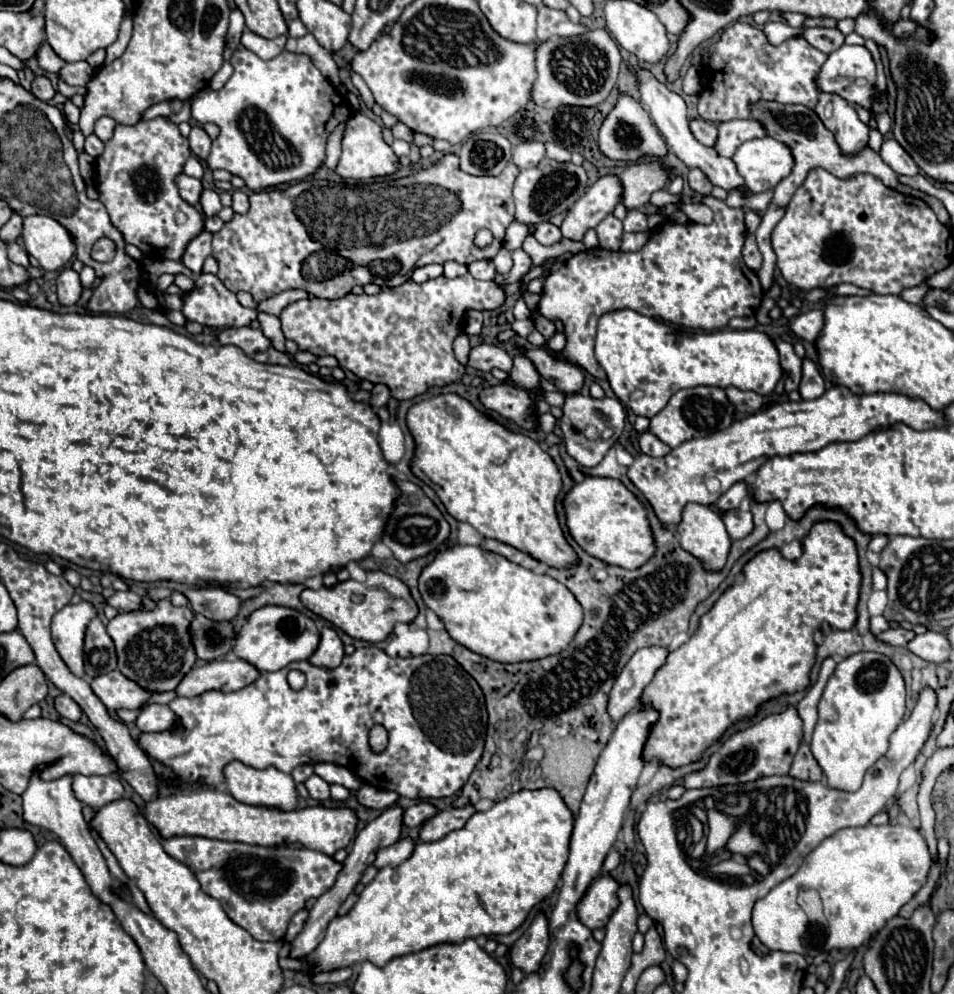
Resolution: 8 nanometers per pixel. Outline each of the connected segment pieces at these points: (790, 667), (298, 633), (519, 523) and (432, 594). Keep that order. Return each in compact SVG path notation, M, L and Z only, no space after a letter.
M825 520L811 526L809 534L801 540L801 548L803 554L797 560L787 560L777 548L755 554L743 566L745 580L733 584L717 598L711 610L699 618L697 632L681 648L673 650L667 662L655 672L639 700L641 706L659 712L659 720L651 726L643 748L643 762L669 764L669 768L699 762L703 752L719 742L731 724L753 718L763 702L781 694L795 694L811 684L809 674L817 654L815 632L821 630L823 622L839 630L853 628L861 590L855 540L837 522Z
M265 606L255 610L249 616L247 624L241 630L237 630L233 652L239 658L251 662L257 670L273 672L285 668L291 662L309 660L311 654L317 650L317 646L319 646L319 630L309 616L291 608Z
M439 394L415 404L407 414L407 426L417 444L411 464L413 474L437 492L443 506L455 520L467 522L485 538L493 538L527 552L547 566L573 568L579 564L575 550L565 540L555 510L555 500L563 488L559 468L533 438L505 430L457 394Z
M455 546L439 552L421 572L419 590L423 602L445 622L451 638L501 664L553 656L569 646L583 624L583 608L567 586L479 546Z

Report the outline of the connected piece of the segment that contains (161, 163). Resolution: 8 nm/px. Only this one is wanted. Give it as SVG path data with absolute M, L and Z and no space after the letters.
M159 116L141 120L135 126L119 124L115 136L105 142L103 154L95 160L97 192L111 224L123 234L127 244L137 246L153 260L181 260L187 244L203 232L201 212L179 196L175 184L189 156L187 138L179 134L169 118Z

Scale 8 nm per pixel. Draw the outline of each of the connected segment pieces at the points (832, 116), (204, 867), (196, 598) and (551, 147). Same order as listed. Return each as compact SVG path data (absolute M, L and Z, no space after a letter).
M821 92L815 106L817 116L835 134L845 154L857 154L869 140L869 128L859 120L855 108L837 94Z
M157 830L153 832L169 856L193 870L201 888L221 902L227 916L261 942L283 940L291 916L303 910L309 898L319 898L327 892L341 870L341 864L337 864L331 856L309 848L267 848L197 836L175 836L163 840Z
M219 586L187 588L183 594L187 596L195 614L203 614L211 620L233 620L241 608L241 600Z
M547 144L547 156L557 160L557 162L569 162L571 160L571 152L557 146L557 144Z

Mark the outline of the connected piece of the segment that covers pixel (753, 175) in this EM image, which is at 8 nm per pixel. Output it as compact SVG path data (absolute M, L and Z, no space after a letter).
M771 136L747 140L733 154L733 162L751 192L773 190L793 168L789 148Z

